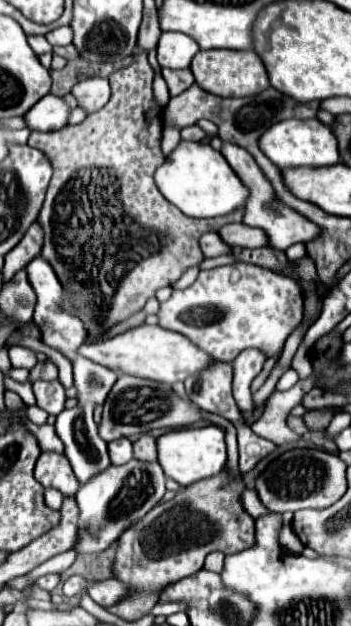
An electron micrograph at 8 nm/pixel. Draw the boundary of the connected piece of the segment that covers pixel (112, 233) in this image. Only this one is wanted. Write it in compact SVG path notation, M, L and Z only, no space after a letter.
M137 52L135 54L135 62L131 66L121 68L115 74L111 74L109 76L109 82L111 82L111 100L99 112L87 116L81 124L63 126L61 130L55 130L55 132L31 132L29 142L27 142L29 146L41 150L47 156L47 160L51 162L51 168L53 168L53 176L51 176L49 190L47 190L47 198L45 198L43 208L41 208L41 214L39 214L39 224L45 230L45 244L43 244L41 256L53 266L55 274L59 276L59 280L65 282L67 288L71 290L73 298L79 304L81 320L85 324L85 330L87 330L87 334L91 338L99 338L107 328L111 328L113 324L117 324L117 322L129 318L131 314L135 314L137 310L141 310L145 306L145 302L155 296L155 292L159 288L173 286L187 268L201 264L201 260L203 260L201 258L203 254L201 254L201 248L199 248L201 234L205 234L205 232L219 232L229 222L241 222L243 220L243 214L245 214L245 210L239 208L237 212L233 210L231 214L225 214L225 216L219 216L219 218L191 218L191 216L185 216L169 200L165 200L165 196L157 190L155 180L153 180L153 172L157 170L157 166L163 164L163 158L165 158L163 152L161 152L161 124L163 124L163 118L161 118L161 122L159 120L149 120L153 116L153 110L161 110L161 108L159 108L159 104L155 102L155 96L153 96L153 68L147 62L147 54L139 54Z

